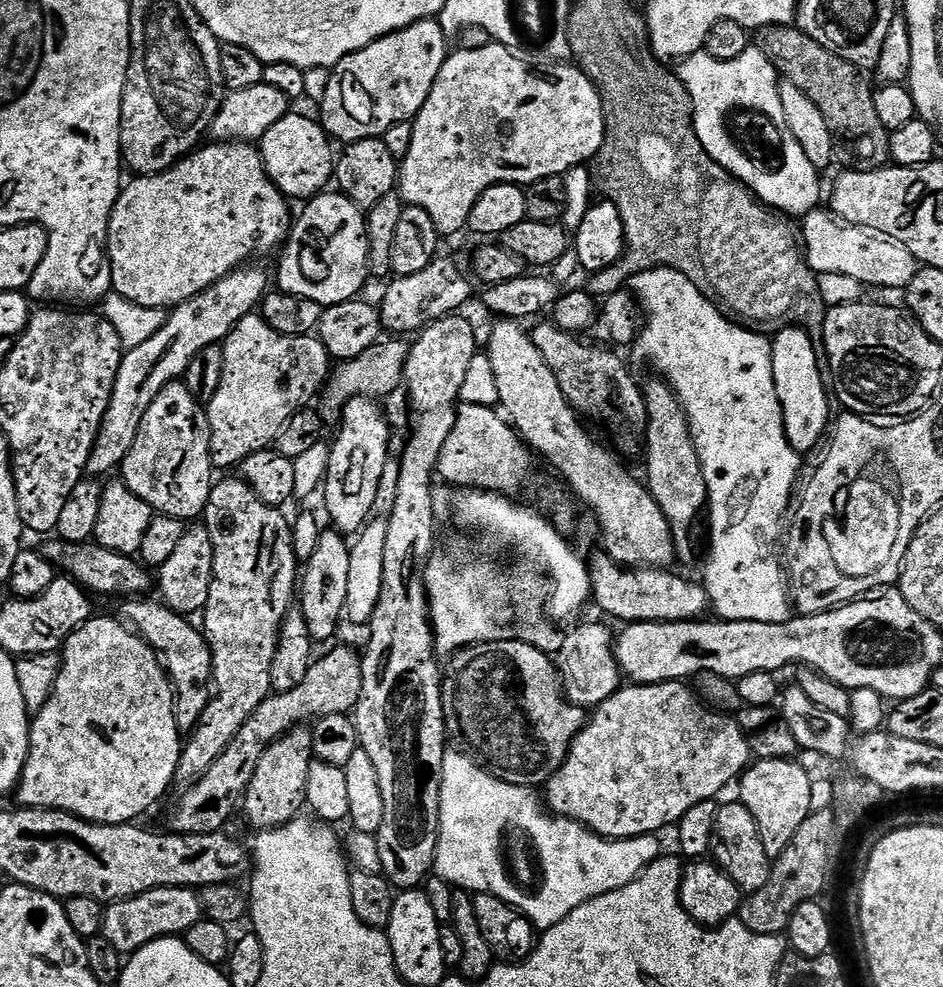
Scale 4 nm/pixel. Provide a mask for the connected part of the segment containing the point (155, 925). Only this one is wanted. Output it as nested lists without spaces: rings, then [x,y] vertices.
[[[155,888],[134,898],[118,900],[104,909],[105,936],[118,951],[131,954],[155,940],[167,936],[183,937],[192,927],[205,919],[204,903],[195,888]]]

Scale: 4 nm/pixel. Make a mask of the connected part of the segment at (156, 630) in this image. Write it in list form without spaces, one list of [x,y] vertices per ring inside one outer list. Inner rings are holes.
[[[128,598],[123,601],[119,615],[142,637],[156,655],[160,657],[169,680],[172,682],[176,705],[174,714],[176,724],[182,730],[195,729],[200,723],[200,716],[206,710],[214,695],[214,679],[212,673],[212,651],[205,633],[192,625],[187,616],[179,616],[173,608],[159,599]]]

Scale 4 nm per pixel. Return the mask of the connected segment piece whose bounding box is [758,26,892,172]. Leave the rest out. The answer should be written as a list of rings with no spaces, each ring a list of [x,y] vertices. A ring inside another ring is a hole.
[[[798,26],[766,28],[761,36],[764,37],[758,40],[758,47],[770,58],[777,73],[787,83],[798,86],[798,90],[822,110],[836,151],[835,163],[849,172],[876,172],[885,167],[892,154],[892,138],[878,119],[878,110],[874,110],[876,94],[873,85],[864,81],[865,73],[857,65],[838,58],[838,54],[830,54],[826,46],[818,46],[818,42]]]

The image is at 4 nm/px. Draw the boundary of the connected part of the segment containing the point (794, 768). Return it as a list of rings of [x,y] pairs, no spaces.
[[[795,759],[786,760],[759,760],[751,765],[739,777],[740,784],[739,803],[754,814],[754,822],[758,822],[758,830],[762,838],[762,846],[766,846],[766,854],[770,857],[782,855],[786,846],[798,834],[802,822],[811,816],[812,806],[812,781],[813,777],[802,765],[796,764]]]

